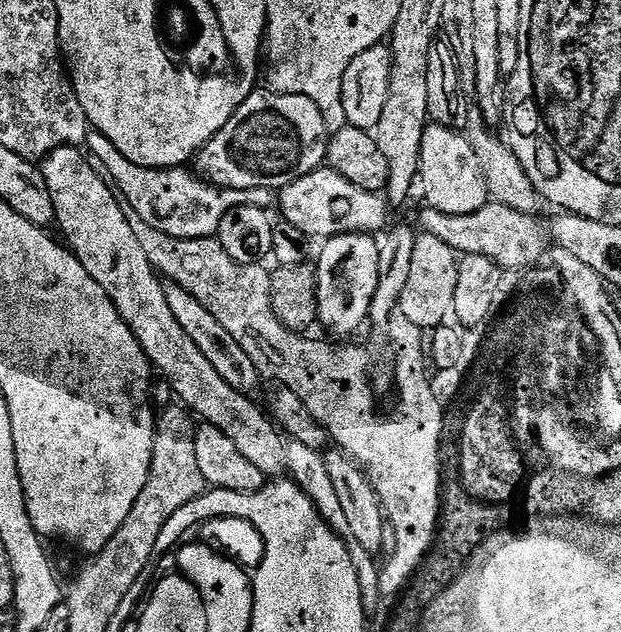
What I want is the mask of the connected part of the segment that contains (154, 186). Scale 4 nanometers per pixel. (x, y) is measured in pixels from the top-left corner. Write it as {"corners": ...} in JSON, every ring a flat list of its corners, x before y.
{"corners":[[100,145,93,147,90,155,97,161,98,167,109,175,110,183,117,189,118,195,126,204,133,206,133,210,137,210,137,214,141,214,141,218,145,218,145,222,153,226,153,230,161,230,173,238,206,240,218,233,221,220,235,207,259,207,267,210,277,200,276,193,270,188,216,188,186,167,137,166,115,148]]}

